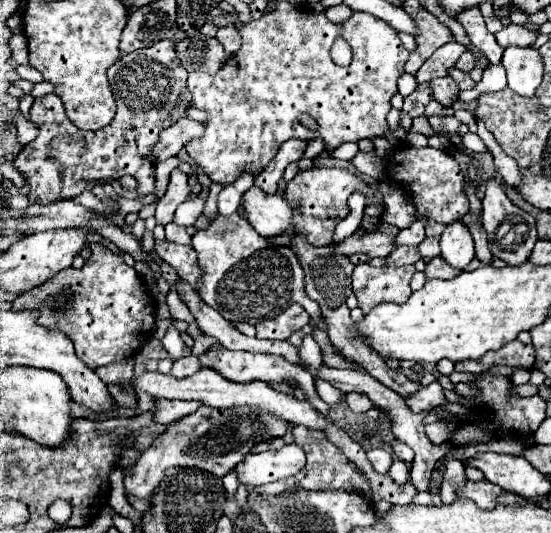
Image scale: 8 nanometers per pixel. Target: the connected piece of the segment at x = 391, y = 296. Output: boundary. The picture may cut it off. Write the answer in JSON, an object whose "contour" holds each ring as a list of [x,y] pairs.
{"contour":[[[358,264],[352,272],[352,290],[358,298],[358,308],[368,314],[382,302],[406,302],[412,294],[410,280],[414,272],[414,266],[372,268],[370,264]]]}

